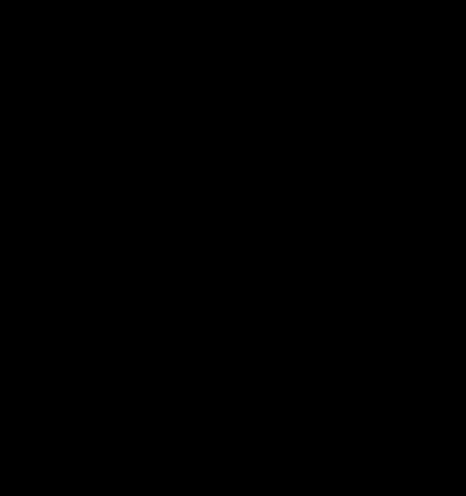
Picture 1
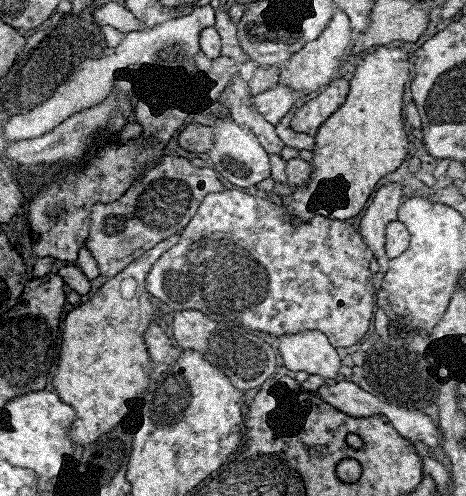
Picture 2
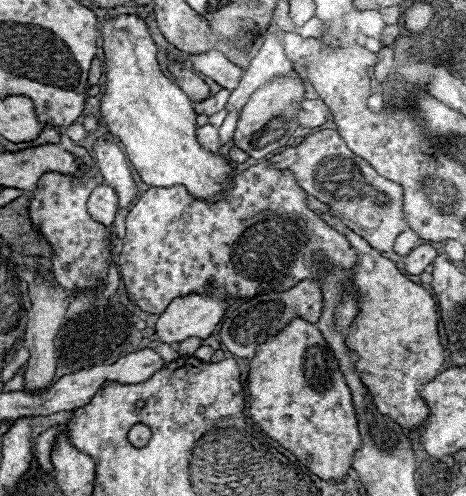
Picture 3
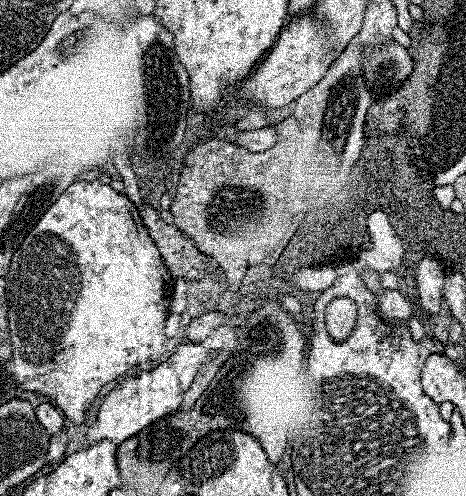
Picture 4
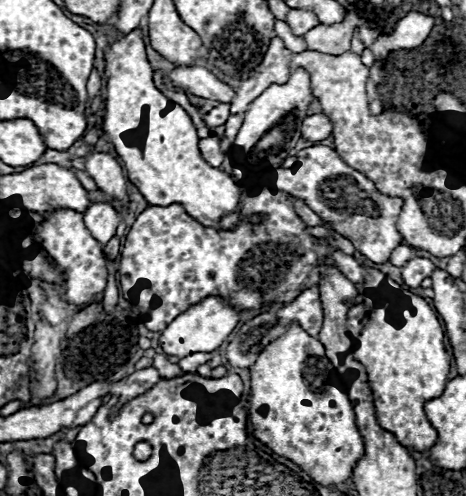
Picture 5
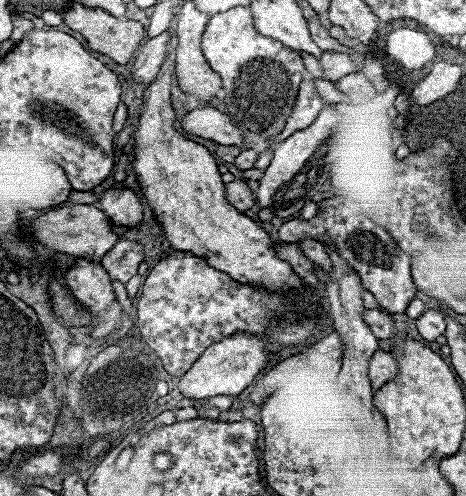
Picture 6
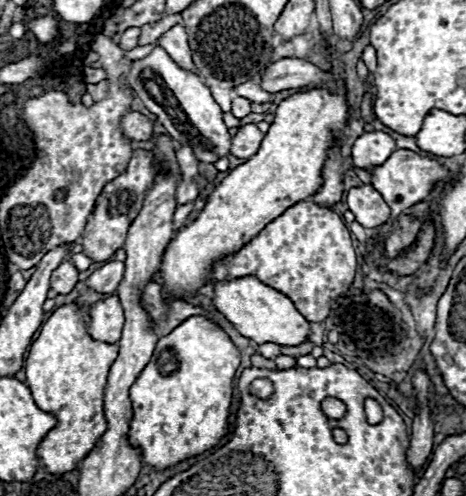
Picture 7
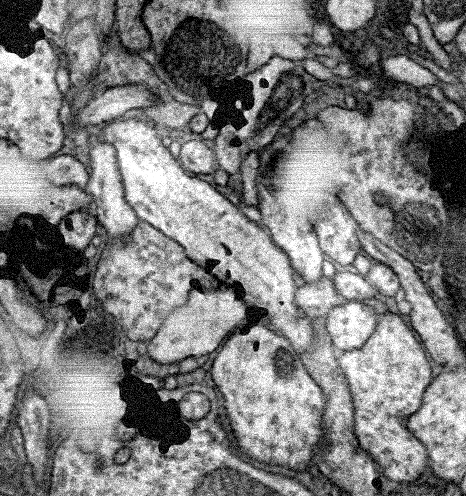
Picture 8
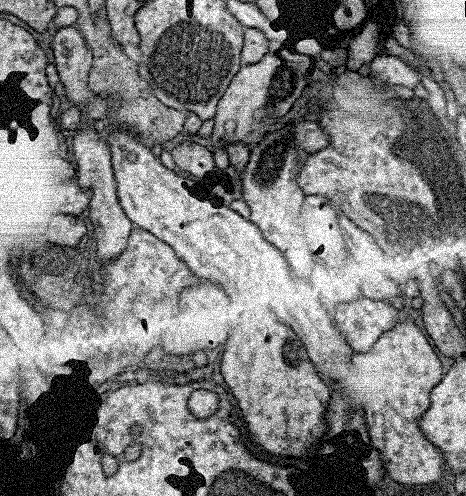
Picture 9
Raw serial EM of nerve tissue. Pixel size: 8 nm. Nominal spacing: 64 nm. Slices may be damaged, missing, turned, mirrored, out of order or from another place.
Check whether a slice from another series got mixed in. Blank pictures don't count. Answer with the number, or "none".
4

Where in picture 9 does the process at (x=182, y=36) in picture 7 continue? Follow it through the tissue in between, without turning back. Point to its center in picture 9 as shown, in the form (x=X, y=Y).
(x=256, y=45)

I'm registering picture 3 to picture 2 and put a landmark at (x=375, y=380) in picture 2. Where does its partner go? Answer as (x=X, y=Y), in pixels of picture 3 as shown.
(x=116, y=345)

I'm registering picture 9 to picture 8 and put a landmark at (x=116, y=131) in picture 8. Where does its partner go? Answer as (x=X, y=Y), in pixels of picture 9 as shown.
(x=107, y=132)

